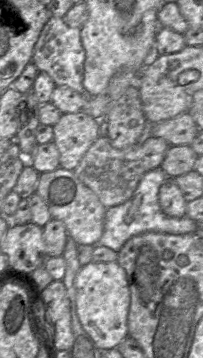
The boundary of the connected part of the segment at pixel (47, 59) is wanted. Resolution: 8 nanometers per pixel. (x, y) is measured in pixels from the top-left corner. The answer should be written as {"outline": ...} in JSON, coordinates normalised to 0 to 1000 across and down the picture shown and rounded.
{"outline":[[[251,45],[167,128],[158,176],[197,201],[227,201],[276,240],[325,240],[433,268],[404,235],[419,140],[399,117],[394,81],[340,75],[310,50]]]}

